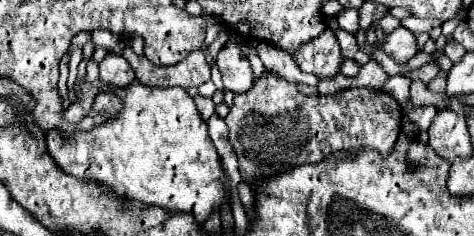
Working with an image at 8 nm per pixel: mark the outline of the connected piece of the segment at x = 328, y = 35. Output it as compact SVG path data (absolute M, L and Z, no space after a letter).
M330 30L322 32L322 36L314 40L300 44L294 50L294 62L298 64L298 68L302 72L316 74L318 78L336 76L340 68L340 60L342 60L340 46L336 36Z

